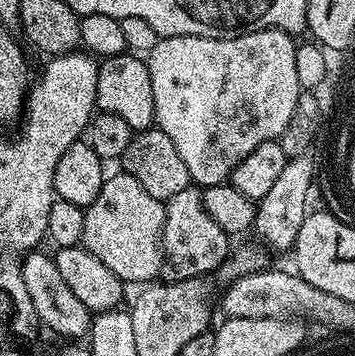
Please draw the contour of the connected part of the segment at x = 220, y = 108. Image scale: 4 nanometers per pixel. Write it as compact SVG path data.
M257 30L256 32L248 32L247 34L237 34L234 38L209 38L208 36L172 36L171 38L159 37L158 43L151 48L150 54L146 58L146 67L148 72L152 76L152 100L154 101L154 120L157 129L164 132L164 136L168 136L168 140L172 140L172 144L176 144L176 152L180 152L180 157L183 158L184 164L188 167L188 176L190 177L191 183L199 188L205 188L207 186L215 186L221 182L227 181L230 177L230 173L236 168L236 164L240 164L248 156L248 152L252 152L252 148L260 148L260 144L265 142L273 142L281 139L282 133L288 128L288 124L292 120L292 112L296 112L296 104L298 98L304 92L302 85L296 80L296 42L287 31L285 30Z

